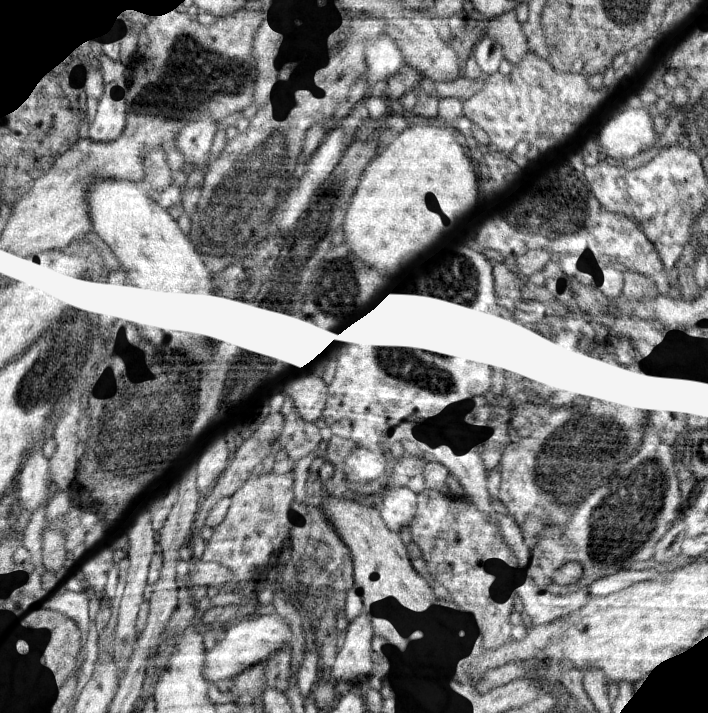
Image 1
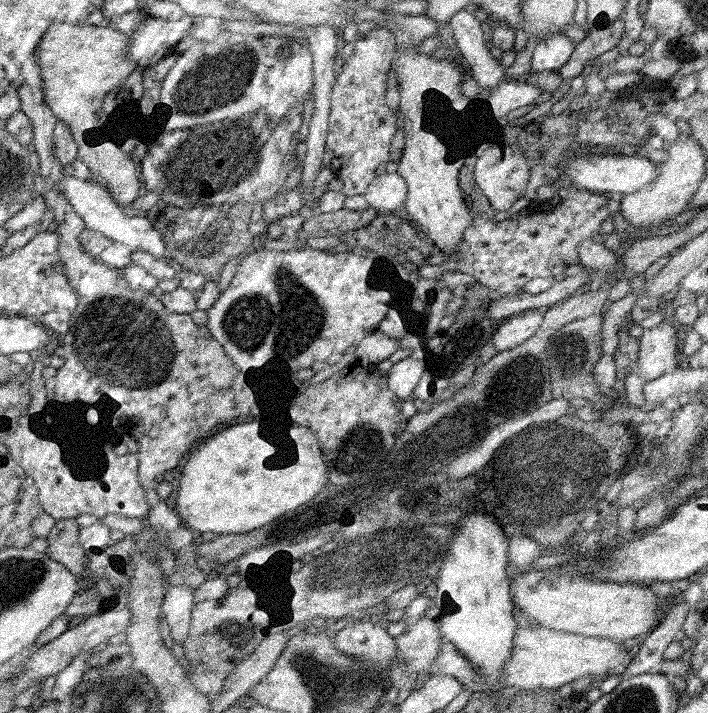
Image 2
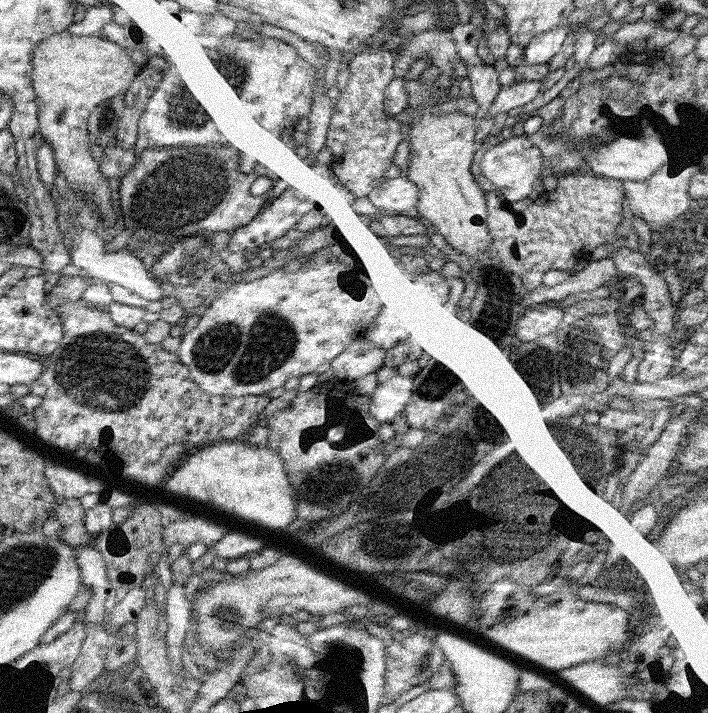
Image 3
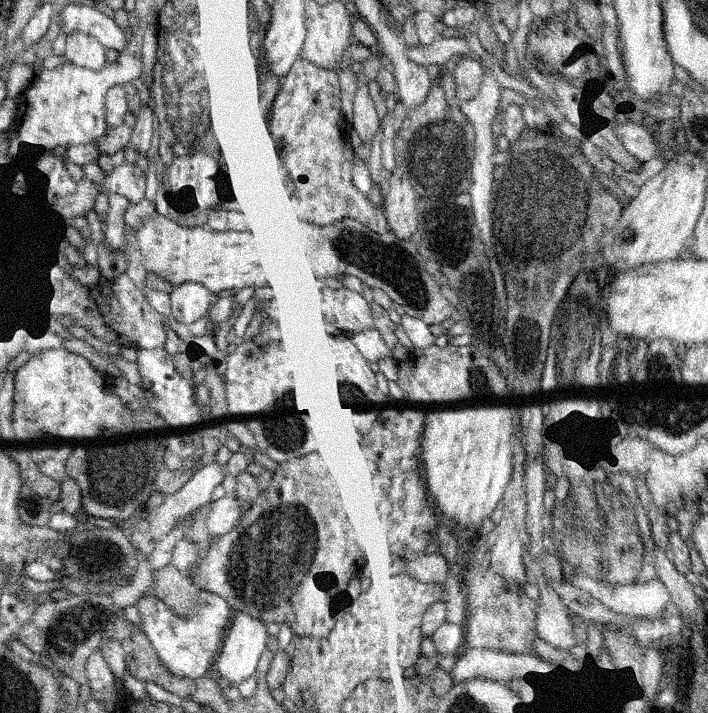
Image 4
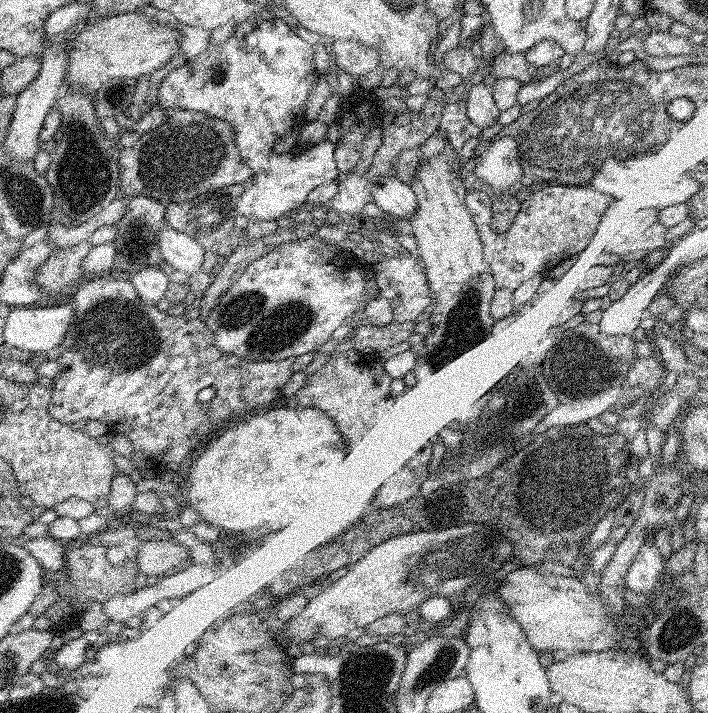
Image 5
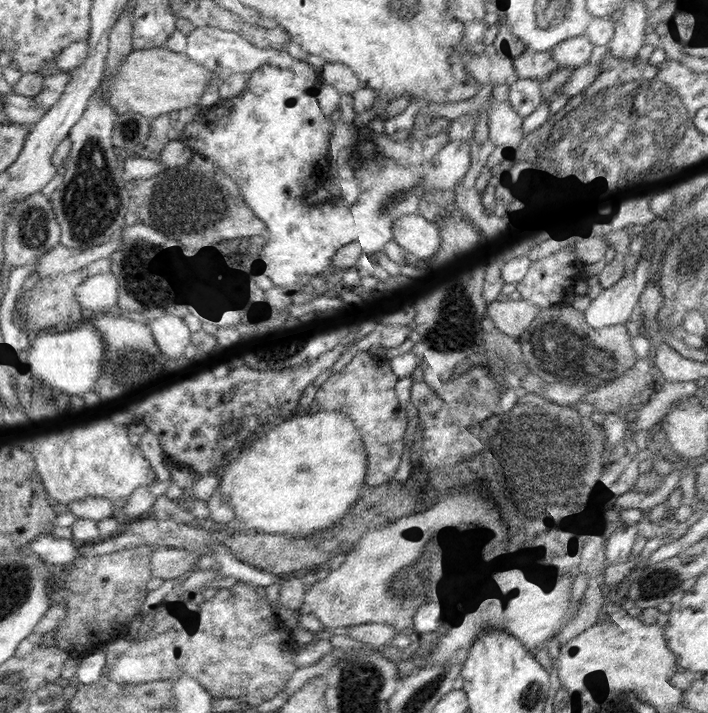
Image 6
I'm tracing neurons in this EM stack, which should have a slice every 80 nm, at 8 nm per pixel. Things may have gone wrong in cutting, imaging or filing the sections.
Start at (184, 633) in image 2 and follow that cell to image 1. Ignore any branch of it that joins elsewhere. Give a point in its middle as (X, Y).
(383, 58)

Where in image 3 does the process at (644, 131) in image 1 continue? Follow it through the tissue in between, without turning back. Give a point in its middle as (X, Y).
(8, 370)

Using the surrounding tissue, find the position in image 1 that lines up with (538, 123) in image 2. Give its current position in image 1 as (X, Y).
(314, 652)

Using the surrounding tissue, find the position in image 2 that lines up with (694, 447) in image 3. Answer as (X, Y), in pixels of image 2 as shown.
(703, 447)

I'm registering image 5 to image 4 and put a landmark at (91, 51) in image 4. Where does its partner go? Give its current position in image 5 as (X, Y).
(583, 3)

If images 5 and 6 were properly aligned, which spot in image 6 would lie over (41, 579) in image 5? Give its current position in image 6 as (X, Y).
(60, 588)

